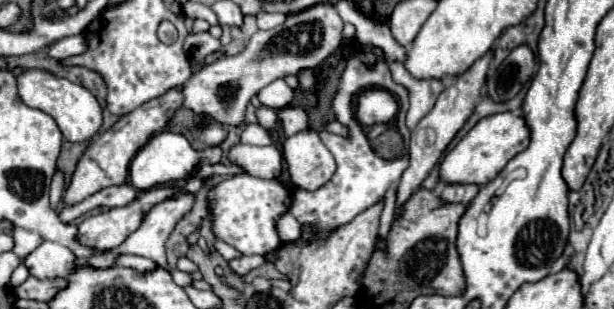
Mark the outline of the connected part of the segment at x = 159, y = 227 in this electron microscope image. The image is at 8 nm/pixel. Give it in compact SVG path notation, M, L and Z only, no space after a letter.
M184 193L184 195L178 195L178 197L172 197L172 199L166 199L162 203L158 203L154 209L150 209L146 213L146 219L142 221L140 229L136 229L120 247L108 251L106 255L96 255L96 257L90 257L90 259L78 259L78 263L90 263L92 267L110 267L114 263L114 255L120 255L120 253L132 253L132 255L142 255L142 257L148 257L152 261L158 261L159 265L162 265L165 269L168 269L171 272L173 281L180 287L188 287L192 285L192 275L187 272L178 271L177 269L172 269L167 262L167 258L164 257L164 243L166 239L170 237L170 233L174 231L176 223L188 215L192 211L196 203L196 193Z

